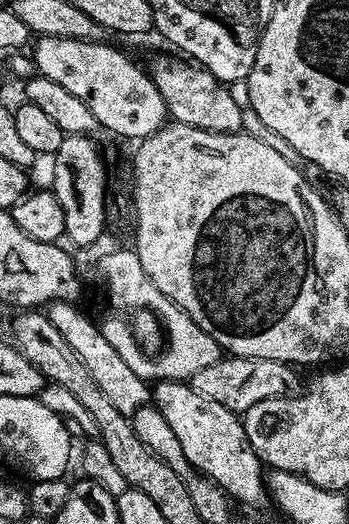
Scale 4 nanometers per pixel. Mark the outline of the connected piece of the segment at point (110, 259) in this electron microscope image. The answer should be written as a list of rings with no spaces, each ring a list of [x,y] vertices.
[[[131,247],[116,248],[101,258],[100,280],[104,283],[104,288],[108,291],[108,300],[114,307],[152,312],[160,319],[160,325],[163,328],[163,345],[162,350],[155,354],[144,350],[144,347],[136,340],[136,335],[132,333],[132,325],[127,319],[123,320],[120,316],[108,316],[100,324],[102,334],[106,334],[106,342],[114,346],[116,353],[126,361],[126,366],[130,366],[130,370],[134,370],[134,374],[138,374],[138,378],[149,382],[161,380],[191,382],[200,370],[205,370],[206,366],[212,366],[222,359],[220,344],[214,342],[214,338],[210,338],[210,334],[206,334],[206,330],[202,330],[198,322],[194,322],[194,318],[186,314],[186,310],[179,308],[170,298],[166,298],[166,294],[162,294],[162,290],[158,290],[158,286],[154,286],[150,274],[146,274],[146,269],[142,267],[142,258],[138,258],[138,254]]]

